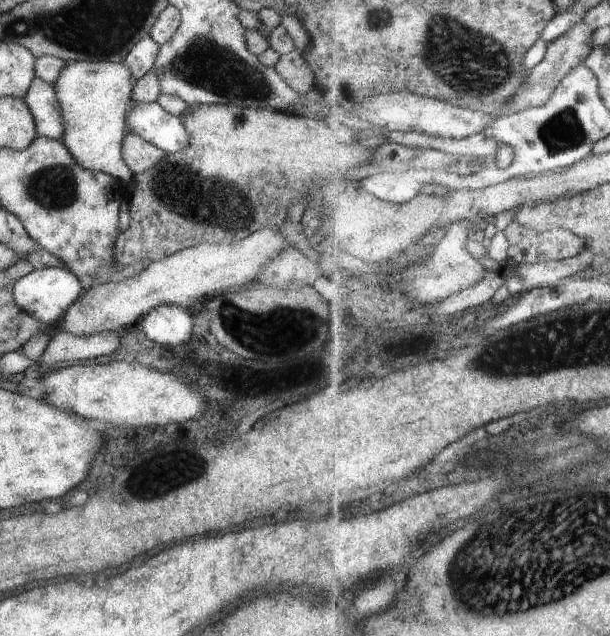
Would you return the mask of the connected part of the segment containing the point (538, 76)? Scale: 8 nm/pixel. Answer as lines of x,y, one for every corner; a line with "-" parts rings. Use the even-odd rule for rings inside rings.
585,19
579,20
577,24
570,27
568,32
560,35
560,38
554,39
548,43
545,59
530,69
528,80
524,83
524,87
517,93
516,97
506,106
504,115
511,115
520,111
537,109
546,106
559,87
561,80
567,77
577,66
583,66
587,57
591,55
594,48
594,29

